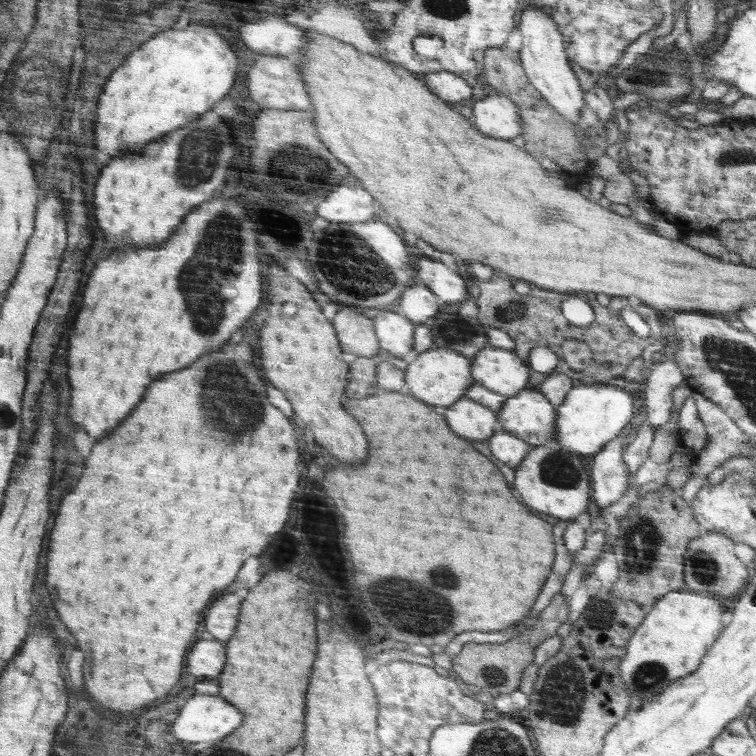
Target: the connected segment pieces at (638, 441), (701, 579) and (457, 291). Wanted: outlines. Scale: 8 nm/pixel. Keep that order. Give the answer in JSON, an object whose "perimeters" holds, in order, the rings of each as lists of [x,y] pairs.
{"perimeters":[[[[643,421],[638,428],[634,441],[622,452],[622,459],[624,459],[624,463],[628,466],[628,471],[630,471],[627,488],[634,486],[636,483],[634,475],[639,470],[640,465],[644,462],[650,462],[648,453],[653,442],[654,429],[648,421]]],[[[706,532],[688,545],[690,552],[686,552],[685,579],[690,591],[708,592],[708,595],[726,600],[746,584],[748,567],[736,558],[734,544],[730,537],[722,533]]],[[[422,258],[418,264],[422,264],[422,270],[418,275],[424,285],[433,293],[441,303],[447,303],[454,306],[455,302],[468,301],[468,290],[464,278],[452,272],[440,264],[438,260],[428,260]]]]}

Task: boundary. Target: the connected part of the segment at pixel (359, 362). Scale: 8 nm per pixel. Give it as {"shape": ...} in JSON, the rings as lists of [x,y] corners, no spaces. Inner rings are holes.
{"shape":[[[357,357],[350,364],[350,382],[346,388],[349,399],[366,398],[372,394],[386,392],[377,381],[377,367],[380,365],[380,357]]]}

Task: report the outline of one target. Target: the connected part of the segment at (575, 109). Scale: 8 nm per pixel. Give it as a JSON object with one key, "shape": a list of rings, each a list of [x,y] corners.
{"shape":[[[530,6],[522,13],[521,24],[518,30],[522,31],[522,64],[525,65],[525,72],[529,74],[529,80],[542,92],[542,96],[554,107],[556,112],[560,112],[566,120],[570,120],[574,126],[580,130],[588,130],[582,126],[580,120],[580,110],[584,106],[584,92],[578,84],[578,78],[574,70],[570,68],[568,50],[561,32],[558,32],[557,24],[548,16],[542,14],[536,6]]]}

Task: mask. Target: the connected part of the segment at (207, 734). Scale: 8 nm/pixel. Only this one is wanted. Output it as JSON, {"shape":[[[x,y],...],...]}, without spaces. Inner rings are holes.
{"shape":[[[196,694],[186,700],[185,705],[176,710],[177,716],[171,723],[171,734],[184,742],[218,742],[220,738],[232,734],[244,720],[244,714],[220,696]]]}

